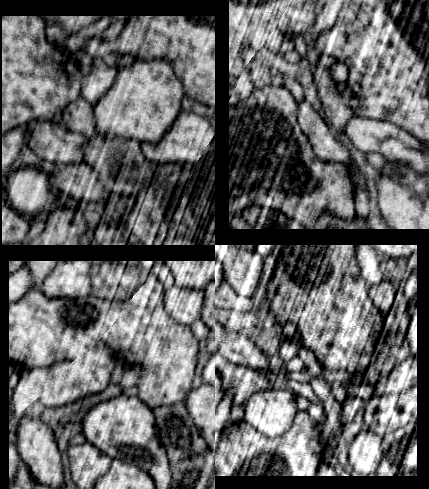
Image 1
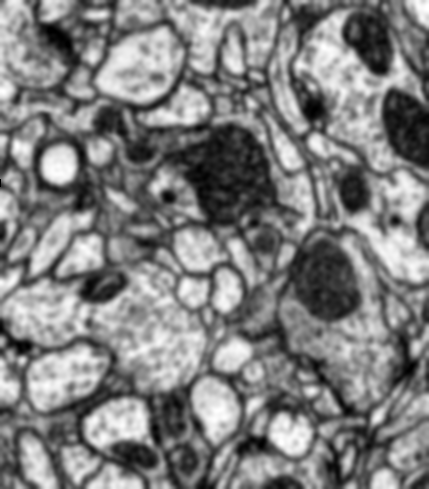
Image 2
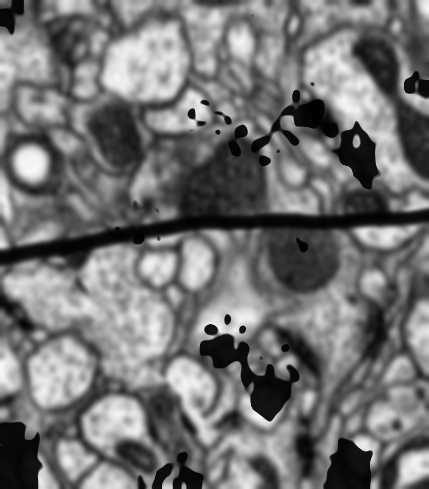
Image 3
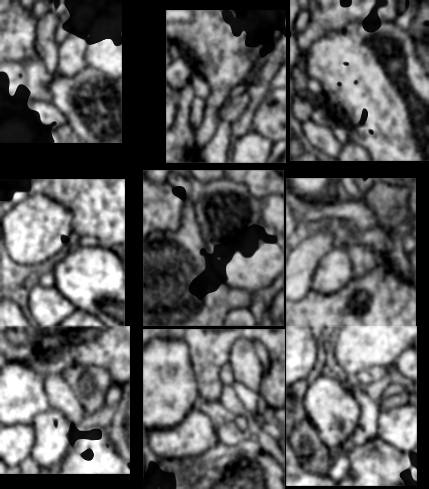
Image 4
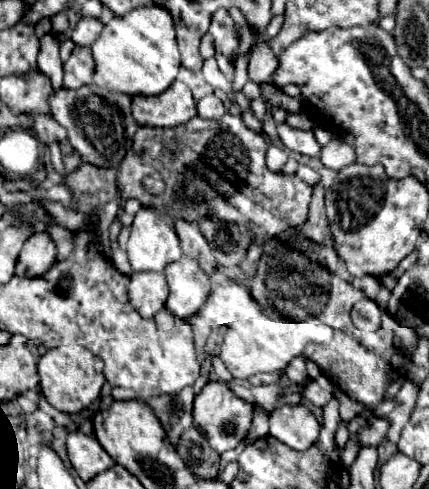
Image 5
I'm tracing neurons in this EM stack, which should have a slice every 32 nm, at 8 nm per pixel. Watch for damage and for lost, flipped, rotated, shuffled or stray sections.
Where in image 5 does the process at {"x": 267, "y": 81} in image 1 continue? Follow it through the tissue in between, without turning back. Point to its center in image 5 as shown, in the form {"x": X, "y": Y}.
{"x": 212, "y": 107}

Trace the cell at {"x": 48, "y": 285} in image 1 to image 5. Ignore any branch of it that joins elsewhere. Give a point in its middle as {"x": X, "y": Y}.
{"x": 39, "y": 254}

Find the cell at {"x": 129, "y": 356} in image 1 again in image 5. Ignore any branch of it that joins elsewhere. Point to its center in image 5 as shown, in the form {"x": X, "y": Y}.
{"x": 82, "y": 309}

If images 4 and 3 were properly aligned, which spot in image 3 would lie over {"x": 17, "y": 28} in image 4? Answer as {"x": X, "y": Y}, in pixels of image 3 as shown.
{"x": 31, "y": 49}

